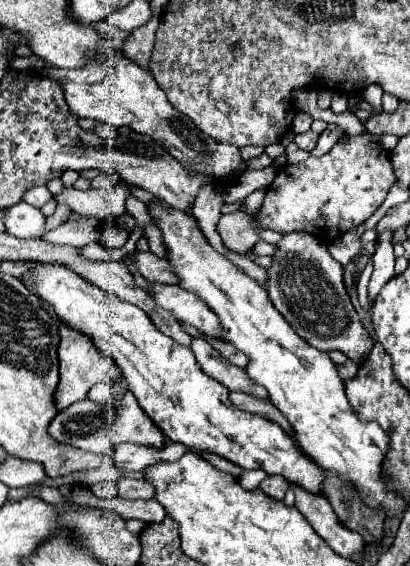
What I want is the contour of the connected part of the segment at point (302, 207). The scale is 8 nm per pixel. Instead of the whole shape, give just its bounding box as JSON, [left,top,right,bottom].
[258,136,394,242]

